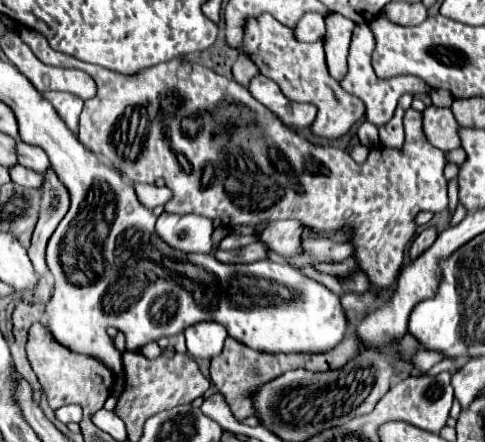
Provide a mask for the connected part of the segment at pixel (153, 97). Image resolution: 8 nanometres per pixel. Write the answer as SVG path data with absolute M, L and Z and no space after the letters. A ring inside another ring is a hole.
M23 27L19 35L23 42L31 48L32 52L41 60L41 62L45 62L45 64L49 64L49 66L61 66L64 68L81 68L81 70L85 70L87 74L91 74L91 78L95 78L95 82L97 82L97 96L95 98L91 98L91 100L85 100L85 108L83 108L83 112L81 112L81 120L79 120L79 140L81 140L81 144L87 148L87 150L91 150L91 152L95 152L101 160L105 160L109 166L113 166L115 170L119 170L121 174L125 174L127 178L131 178L133 182L155 182L157 178L163 178L165 180L165 186L173 192L173 200L169 200L167 204L165 204L165 210L167 212L175 212L175 214L201 214L201 216L207 216L207 218L221 218L223 220L223 224L225 226L239 226L239 224L245 224L245 226L251 226L251 228L257 228L257 226L261 226L261 224L265 224L265 222L271 222L271 220L285 220L285 218L295 218L295 220L299 220L303 226L307 226L307 228L319 228L319 230L333 230L333 228L339 228L339 226L345 226L345 224L349 224L349 226L353 226L355 228L355 238L353 238L353 244L355 244L355 248L357 248L357 252L355 252L355 256L357 256L357 260L359 260L359 264L361 264L361 270L365 270L367 272L367 276L369 276L369 280L371 280L371 288L365 292L365 294L347 294L347 296L343 296L341 298L341 304L343 304L343 308L345 310L355 310L357 314L365 314L367 310L371 310L373 308L373 304L375 304L375 298L377 298L377 292L379 292L379 288L387 288L387 286L391 286L393 284L393 280L395 280L395 276L397 276L397 272L399 272L399 268L401 268L401 262L403 262L403 254L405 254L405 246L407 246L407 242L411 240L411 236L415 234L415 228L417 228L417 224L415 224L415 216L421 212L421 210L431 210L431 212L441 212L441 210L447 210L447 206L449 206L449 198L447 198L447 178L445 178L445 174L443 174L443 168L445 168L445 164L447 164L447 158L445 158L445 152L451 152L451 150L455 150L455 148L459 148L461 146L461 138L459 138L459 122L455 120L455 116L449 112L449 108L427 108L423 114L421 112L417 112L417 110L413 110L413 108L409 108L407 112L405 112L405 118L403 118L403 124L405 124L405 144L403 144L403 148L401 150L393 150L393 148L373 148L371 152L369 152L369 158L363 162L363 164L357 164L347 152L343 152L343 150L339 150L339 148L321 148L321 146L313 146L313 144L309 144L305 138L301 138L299 134L293 134L293 138L291 138L291 130L287 128L287 126L283 126L283 122L271 112L271 110L267 110L263 104L259 104L253 96L251 96L251 92L247 90L247 88L243 88L241 84L237 84L235 80L227 80L227 78L223 78L221 74L215 74L215 72L211 72L209 68L203 68L203 66L193 66L191 68L191 74L187 76L187 78L181 78L179 74L177 74L177 70L179 70L179 66L183 64L183 60L181 58L177 58L177 60L171 60L171 62L163 62L163 64L159 64L159 66L151 66L151 68L145 68L145 70L141 70L141 72L137 72L137 74L129 74L129 76L125 76L125 74L119 74L119 72L115 72L115 70L105 70L103 66L97 66L97 64L87 64L87 62L81 62L81 60L77 60L77 58L71 58L71 56L67 54L61 54L61 52L55 52L49 44L47 44L47 38L40 34L39 32L32 30L27 27ZM133 114L137 114L137 128L135 128L135 132L125 132L127 130L127 124L131 124L129 122L129 118L133 116Z

